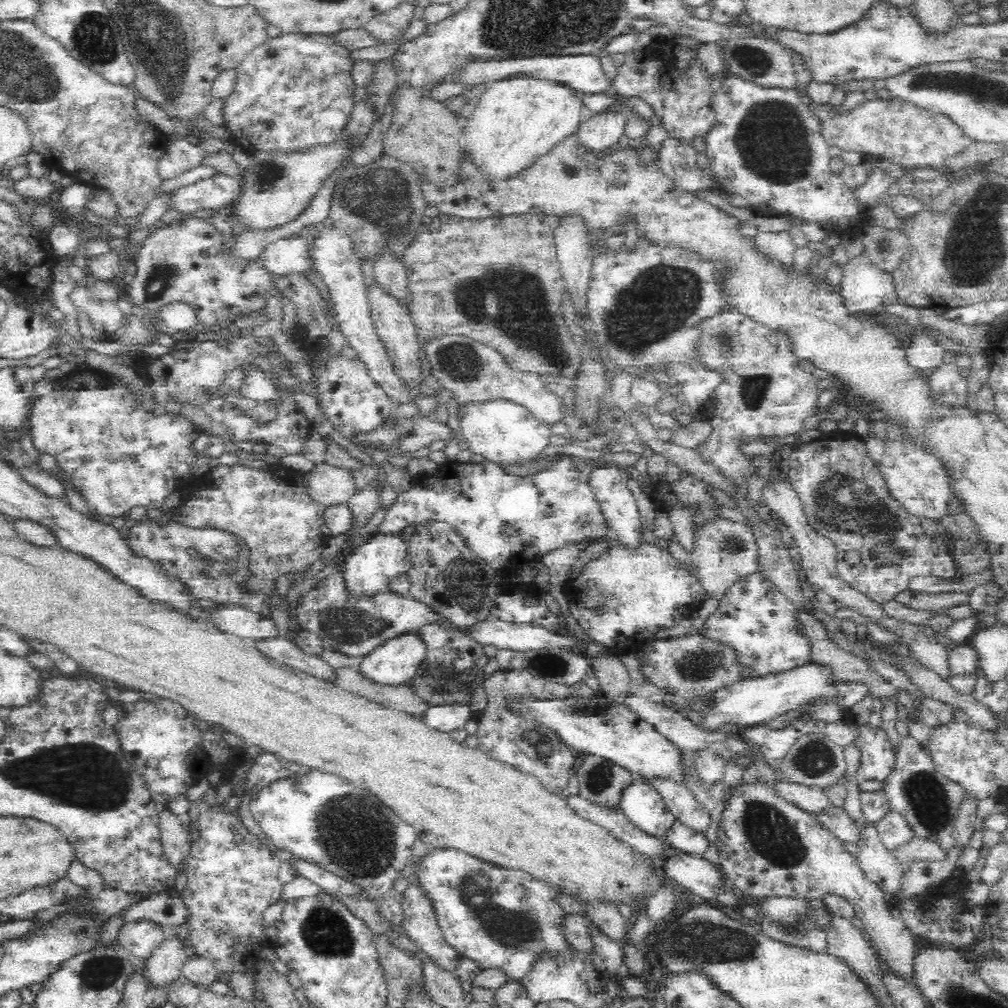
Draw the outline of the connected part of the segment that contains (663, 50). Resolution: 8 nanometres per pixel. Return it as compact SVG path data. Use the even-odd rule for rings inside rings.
M653 42L646 48L629 52L624 64L617 67L617 74L611 84L616 94L623 98L644 99L652 107L654 114L660 118L670 137L691 142L694 138L702 139L703 134L714 124L711 94L725 78L725 72L718 78L707 78L695 58L690 60L688 70L678 72L671 43Z

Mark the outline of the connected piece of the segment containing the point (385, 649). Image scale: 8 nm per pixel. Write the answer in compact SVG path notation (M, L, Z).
M417 630L406 631L386 640L364 656L357 669L372 682L404 685L424 667L426 660L427 643Z

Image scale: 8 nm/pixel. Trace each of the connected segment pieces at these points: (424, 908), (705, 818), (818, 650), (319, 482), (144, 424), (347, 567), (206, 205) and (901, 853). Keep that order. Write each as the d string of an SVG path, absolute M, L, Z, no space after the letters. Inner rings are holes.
M410 884L403 895L402 909L404 912L403 930L409 939L425 954L434 966L450 973L458 983L462 984L473 980L481 971L473 960L460 956L459 952L444 940L442 931L437 923L434 908L426 899L426 893L422 893L417 885Z
M634 775L634 779L641 780L651 786L662 797L667 809L682 824L694 830L697 834L706 832L710 826L710 813L706 807L694 800L693 794L682 782L668 777L642 777Z
M795 606L795 613L793 616L794 624L793 629L802 638L806 639L806 643L810 645L810 653L808 655L808 662L821 668L827 668L827 680L833 682L834 685L842 682L860 683L867 685L871 692L871 698L890 698L890 700L896 701L896 687L894 687L889 681L884 679L877 671L874 671L869 663L862 657L854 655L854 653L848 652L842 649L828 635L825 625L820 622L820 619L814 617L813 613L808 613L804 607Z
M320 463L303 474L310 497L327 508L348 503L356 494L350 469Z
M120 386L120 388L104 388L104 390L53 390L52 394L46 394L40 396L38 399L34 399L31 402L29 408L28 424L26 430L32 438L33 445L42 454L48 454L52 456L57 462L57 466L60 466L72 480L72 484L80 490L80 496L89 505L89 512L99 514L100 519L107 520L111 517L121 516L127 517L128 513L133 507L144 507L147 509L162 509L165 499L172 495L180 488L185 482L188 482L192 478L190 468L194 462L196 462L193 452L189 449L191 444L202 433L201 430L181 412L170 412L170 414L160 414L156 416L153 412L148 412L144 409L144 406L138 402L136 394L126 388L126 386Z
M378 533L366 544L353 548L344 562L344 579L346 587L354 595L374 595L378 591L388 590L390 581L399 574L412 568L412 557L408 542L395 533Z
M223 173L180 187L171 197L171 207L182 214L197 210L228 209L241 191L239 180Z
M915 836L908 845L896 852L896 859L900 865L908 867L918 861L943 862L947 854L948 851L938 842Z

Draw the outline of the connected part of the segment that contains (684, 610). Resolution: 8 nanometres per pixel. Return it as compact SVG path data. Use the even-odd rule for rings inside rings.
M644 542L634 551L615 544L598 559L588 562L578 578L569 580L564 592L566 600L569 600L572 616L578 620L584 632L599 644L610 648L616 656L623 651L638 648L637 636L640 634L654 634L660 629L676 626L707 598L707 592L702 588L699 578L692 575L668 549Z

